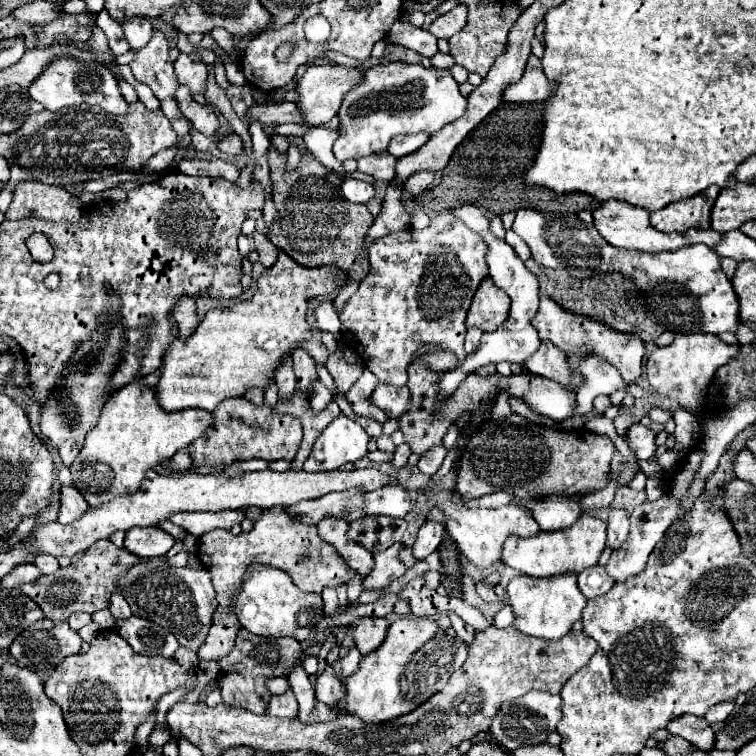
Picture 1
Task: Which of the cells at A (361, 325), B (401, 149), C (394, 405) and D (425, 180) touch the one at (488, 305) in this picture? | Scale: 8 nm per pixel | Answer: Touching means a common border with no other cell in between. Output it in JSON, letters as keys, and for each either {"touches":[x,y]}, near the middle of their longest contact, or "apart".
{"A":{"touches":[474,294]},"B":"apart","C":"apart","D":"apart"}

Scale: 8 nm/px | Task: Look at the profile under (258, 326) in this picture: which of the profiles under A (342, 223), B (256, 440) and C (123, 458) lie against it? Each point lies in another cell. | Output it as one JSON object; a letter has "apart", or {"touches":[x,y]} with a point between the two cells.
{"A":{"touches":[312,267]},"B":{"touches":[225,399]},"C":{"touches":[177,410]}}

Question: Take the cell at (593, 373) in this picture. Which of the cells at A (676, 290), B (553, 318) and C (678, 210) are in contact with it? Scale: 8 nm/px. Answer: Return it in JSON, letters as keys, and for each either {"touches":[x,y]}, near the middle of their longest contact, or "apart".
{"A":"apart","B":{"touches":[604,361]},"C":"apart"}

